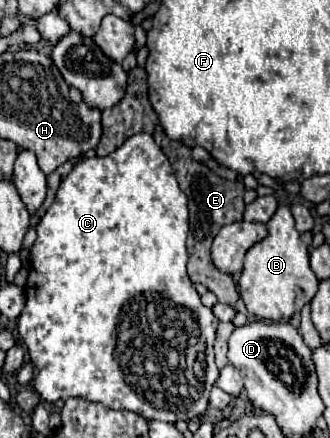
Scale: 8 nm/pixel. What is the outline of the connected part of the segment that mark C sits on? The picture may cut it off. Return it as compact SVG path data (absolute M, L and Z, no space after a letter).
M134 134L130 136L118 150L108 154L106 158L88 158L82 160L74 170L60 182L54 204L48 208L44 218L36 226L36 240L32 244L32 270L26 284L26 308L18 320L18 332L28 348L32 364L36 366L34 390L46 402L68 400L68 398L84 398L88 402L100 402L112 410L132 410L148 420L162 422L178 422L178 420L194 420L202 416L208 408L208 394L218 380L218 368L214 364L214 314L200 302L198 292L194 290L187 274L188 252L186 239L188 236L188 199L180 190L176 176L170 168L170 162L162 148L154 142L150 134Z

